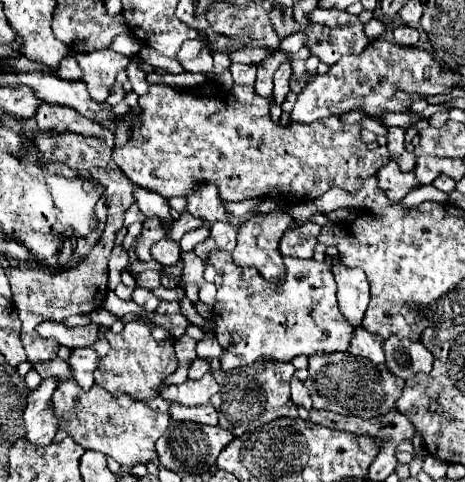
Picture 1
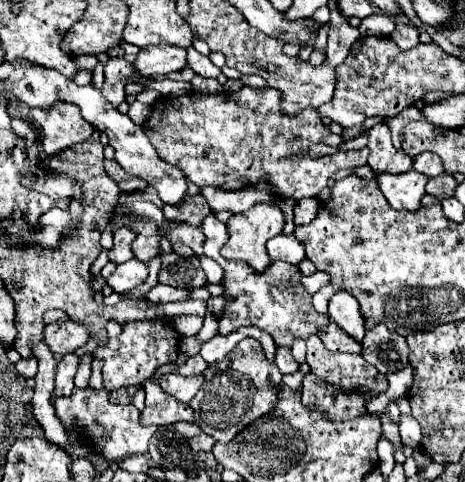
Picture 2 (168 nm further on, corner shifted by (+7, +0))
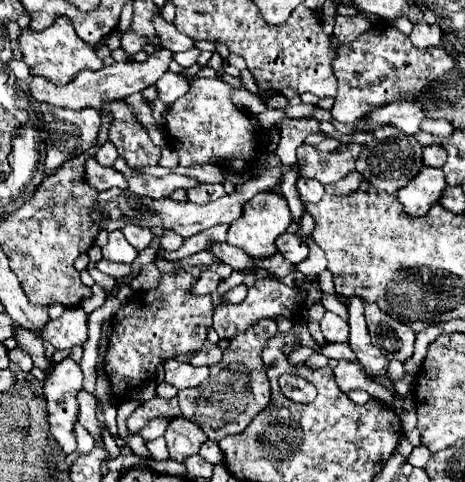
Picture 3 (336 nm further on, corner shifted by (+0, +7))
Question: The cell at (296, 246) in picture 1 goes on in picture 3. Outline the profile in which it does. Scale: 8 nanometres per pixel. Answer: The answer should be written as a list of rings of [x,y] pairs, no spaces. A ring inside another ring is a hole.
[[[287,232],[281,234],[275,244],[277,244],[279,254],[281,254],[285,260],[289,260],[291,264],[299,264],[299,262],[303,262],[303,260],[309,256],[309,246],[307,246],[307,242],[305,242],[303,238],[295,236],[295,234],[287,234]]]

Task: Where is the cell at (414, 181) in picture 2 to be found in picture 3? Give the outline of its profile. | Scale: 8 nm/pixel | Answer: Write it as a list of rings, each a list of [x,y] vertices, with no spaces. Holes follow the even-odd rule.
[[[425,166],[405,188],[399,190],[399,202],[405,206],[409,216],[427,216],[445,190],[445,176],[441,168]]]

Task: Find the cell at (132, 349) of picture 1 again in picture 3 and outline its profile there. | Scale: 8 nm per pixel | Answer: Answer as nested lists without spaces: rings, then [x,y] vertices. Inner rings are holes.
[[[175,266],[175,274],[161,274],[157,288],[131,296],[131,300],[111,318],[113,332],[105,354],[105,372],[115,398],[127,398],[133,388],[153,378],[157,366],[167,358],[195,354],[203,348],[211,328],[213,304],[209,294],[195,296],[191,294],[191,288],[205,270],[207,268],[203,266]]]

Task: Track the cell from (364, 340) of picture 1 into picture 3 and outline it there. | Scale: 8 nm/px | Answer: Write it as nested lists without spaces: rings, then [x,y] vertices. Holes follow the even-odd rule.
[[[325,312],[325,316],[321,318],[321,330],[323,330],[323,336],[329,344],[331,342],[347,342],[347,336],[349,336],[347,322],[341,320],[333,312]]]

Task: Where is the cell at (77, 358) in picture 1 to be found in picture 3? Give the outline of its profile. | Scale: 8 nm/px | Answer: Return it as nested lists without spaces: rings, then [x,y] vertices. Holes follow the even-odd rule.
[[[71,358],[55,364],[53,372],[45,380],[49,432],[61,446],[63,454],[73,454],[77,450],[73,428],[79,416],[77,394],[81,392],[81,384],[83,372]]]

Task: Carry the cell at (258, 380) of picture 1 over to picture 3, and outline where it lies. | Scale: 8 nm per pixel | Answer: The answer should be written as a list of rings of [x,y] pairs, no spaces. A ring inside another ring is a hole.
[[[259,320],[255,322],[245,334],[233,338],[229,342],[229,348],[223,350],[223,358],[219,364],[211,366],[211,374],[203,384],[191,388],[191,390],[179,390],[177,400],[181,406],[181,416],[203,428],[209,440],[219,442],[227,434],[239,434],[247,424],[263,410],[267,408],[271,400],[271,388],[269,380],[263,368],[261,350],[265,342],[277,334],[275,320]]]

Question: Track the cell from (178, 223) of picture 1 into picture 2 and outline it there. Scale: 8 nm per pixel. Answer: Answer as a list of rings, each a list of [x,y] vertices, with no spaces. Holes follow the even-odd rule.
[[[202,195],[198,197],[186,197],[186,201],[180,207],[164,205],[164,219],[176,221],[176,223],[188,223],[188,225],[200,225],[206,215],[210,215],[210,207]]]

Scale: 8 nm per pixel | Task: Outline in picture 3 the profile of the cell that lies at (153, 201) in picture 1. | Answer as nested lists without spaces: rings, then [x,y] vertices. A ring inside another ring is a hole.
[[[215,244],[211,248],[211,252],[219,260],[223,260],[225,264],[229,264],[233,270],[251,270],[251,268],[255,268],[251,264],[251,258],[241,248],[235,248],[235,246],[229,246],[229,244]]]

